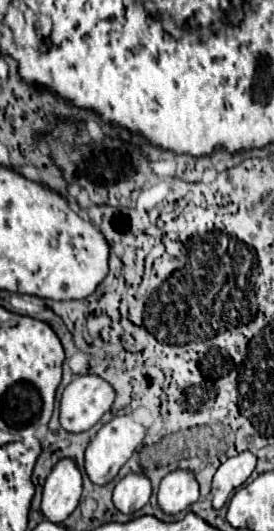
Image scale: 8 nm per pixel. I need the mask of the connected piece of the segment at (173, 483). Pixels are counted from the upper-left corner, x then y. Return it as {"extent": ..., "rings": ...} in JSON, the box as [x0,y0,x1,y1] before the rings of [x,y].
{"extent":[158,469,200,515],"rings":[[[176,469],[168,473],[158,489],[158,505],[164,513],[176,515],[196,503],[200,497],[198,481],[190,469]]]}

